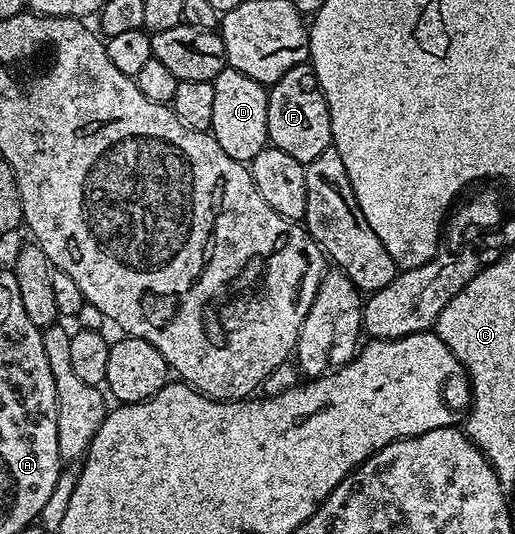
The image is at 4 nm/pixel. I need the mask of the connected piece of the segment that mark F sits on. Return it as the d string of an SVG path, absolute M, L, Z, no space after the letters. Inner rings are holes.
M302 64L291 68L268 87L268 92L267 132L272 145L287 152L287 156L295 156L295 160L306 164L315 160L319 152L330 149L333 140L331 116L312 65Z

